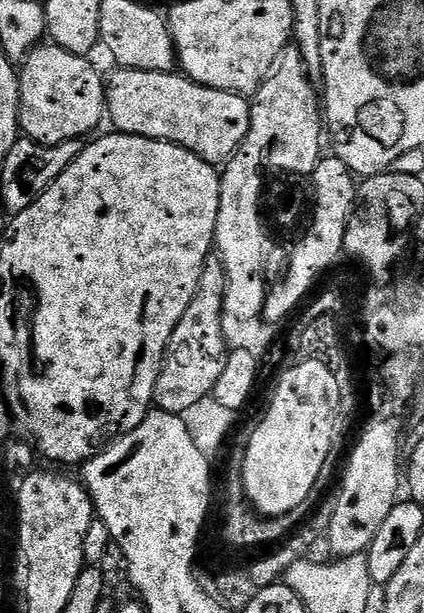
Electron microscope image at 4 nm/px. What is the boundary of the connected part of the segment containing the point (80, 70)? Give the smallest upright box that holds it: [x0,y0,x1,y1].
[19,44,107,146]

